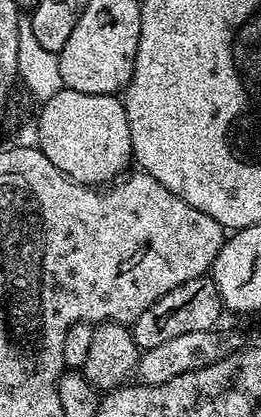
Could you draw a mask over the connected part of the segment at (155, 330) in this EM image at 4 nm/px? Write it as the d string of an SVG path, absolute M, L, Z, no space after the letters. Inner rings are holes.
M203 276L196 280L188 280L172 292L160 296L156 304L152 304L132 324L132 333L139 351L148 348L156 348L165 344L168 340L176 340L176 336L185 336L188 332L200 332L201 330L212 330L219 325L218 322L224 315L222 297L216 288L213 277Z

